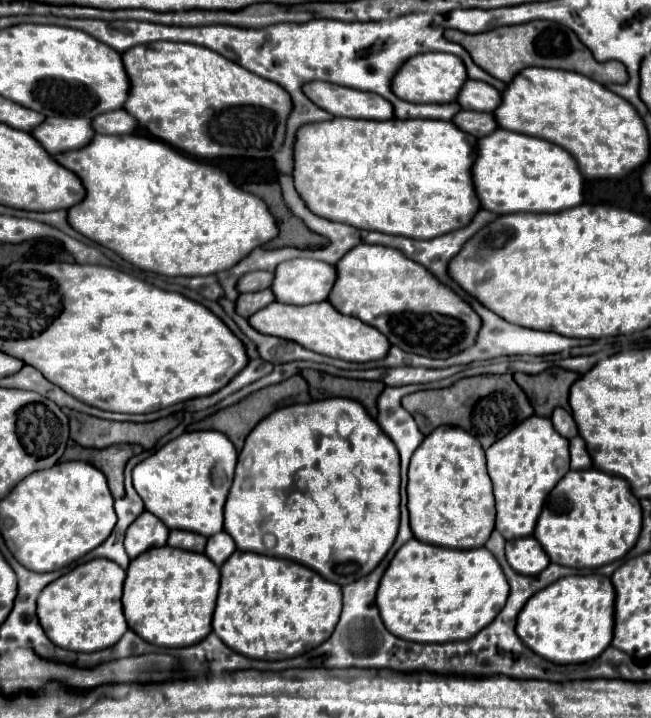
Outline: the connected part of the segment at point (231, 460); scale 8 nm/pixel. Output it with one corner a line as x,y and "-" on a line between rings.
216,430
186,432
134,468
134,488
148,512
154,512
170,530
190,530
212,536
222,530
222,510
236,468
234,444

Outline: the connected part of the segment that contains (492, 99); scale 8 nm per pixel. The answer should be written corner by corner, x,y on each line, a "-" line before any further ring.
468,80
462,92
458,94
458,104
462,108
470,108
478,112
494,112
500,102
502,102
500,92
480,80

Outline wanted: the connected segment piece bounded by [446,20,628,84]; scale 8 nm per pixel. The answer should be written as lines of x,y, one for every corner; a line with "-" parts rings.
538,20
538,22
518,24
518,26
500,26
490,32
482,32
482,34
466,34
460,30
446,30
446,38
462,44
470,52
472,60
478,66
482,66
486,72
490,72
494,78
500,78
502,82
510,82
522,68
528,68
528,66
574,70
574,72
594,78
600,84
628,82
628,70
622,62
594,60
592,52
580,42
580,38
570,28
556,24
556,22

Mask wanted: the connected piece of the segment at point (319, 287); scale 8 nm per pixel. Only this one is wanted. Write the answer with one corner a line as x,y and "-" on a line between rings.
294,258
276,268
272,292
278,302
302,306
324,302
334,284
336,266
312,258

